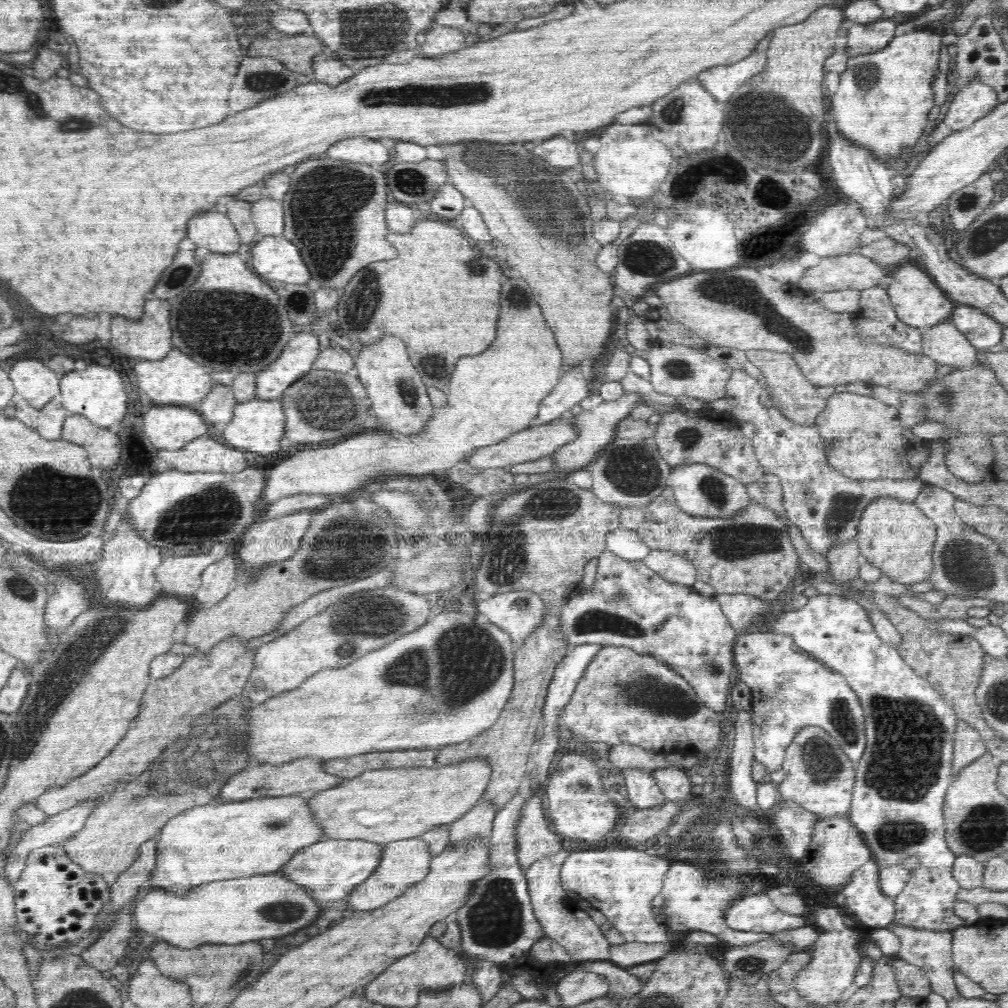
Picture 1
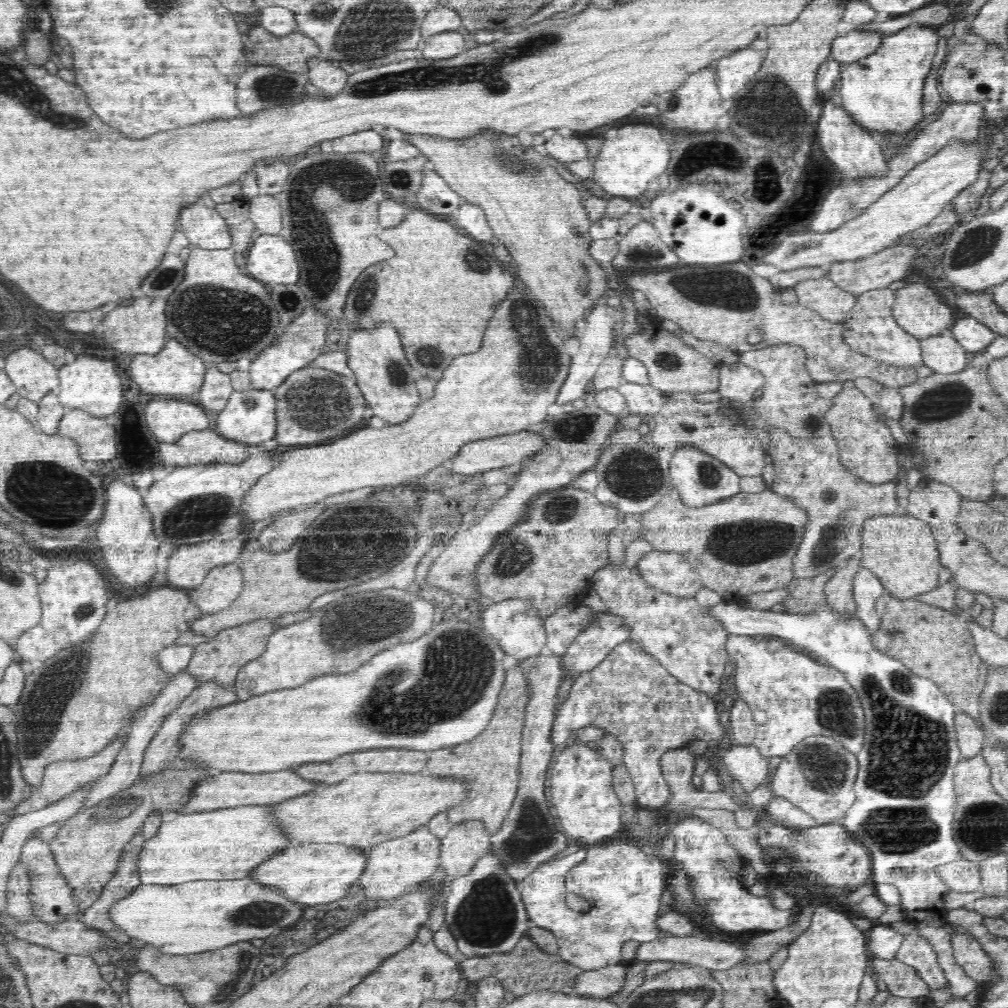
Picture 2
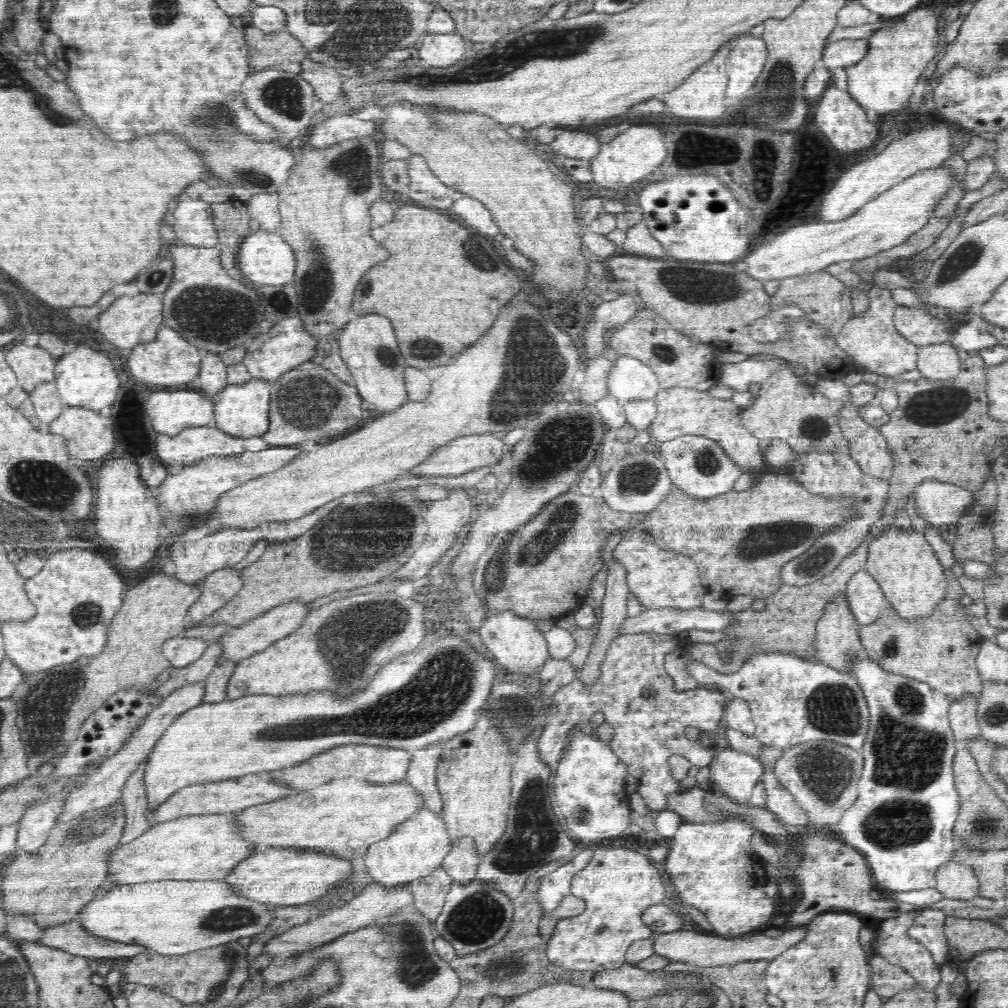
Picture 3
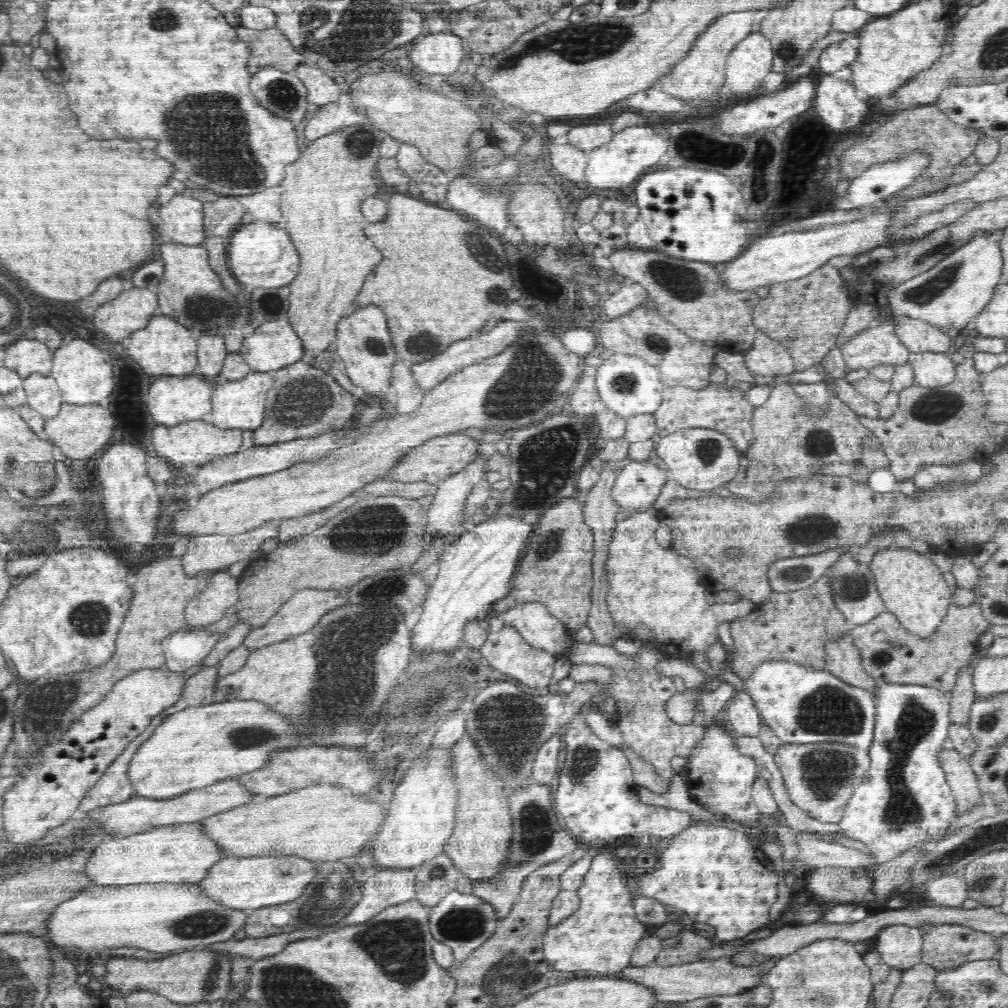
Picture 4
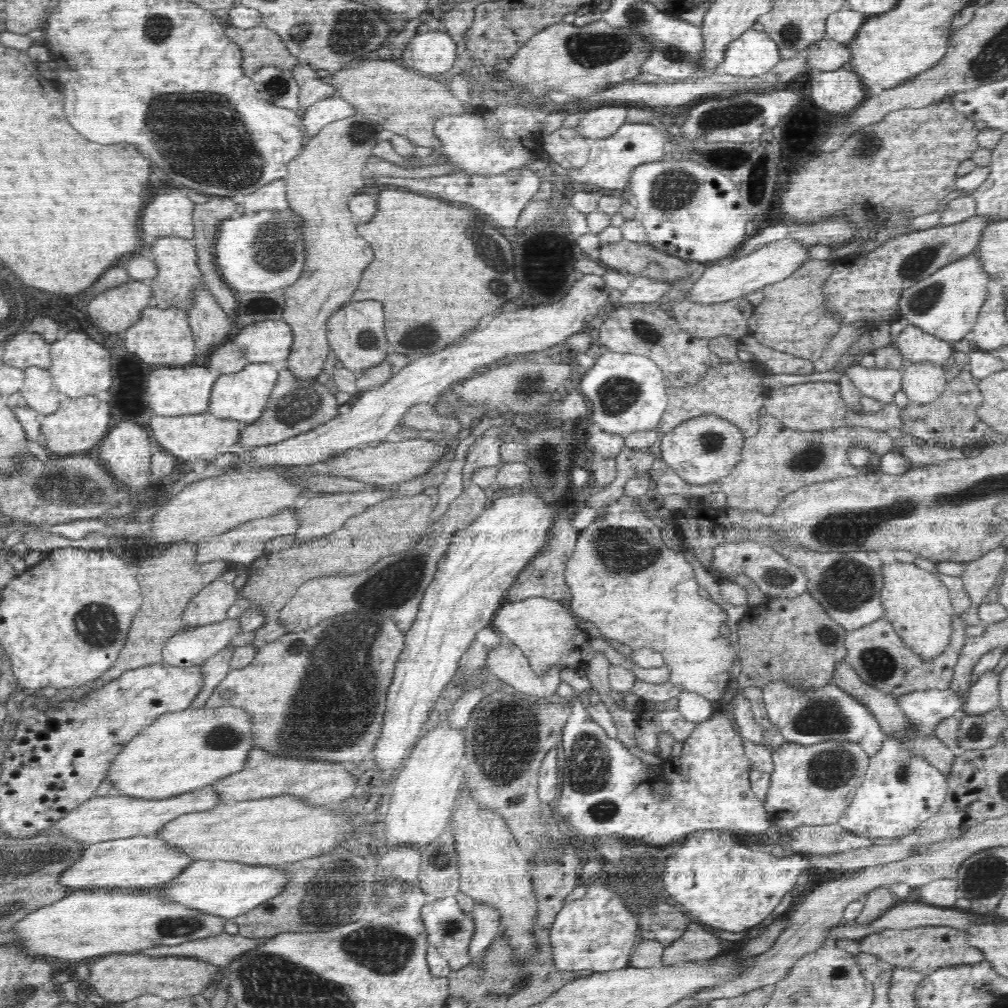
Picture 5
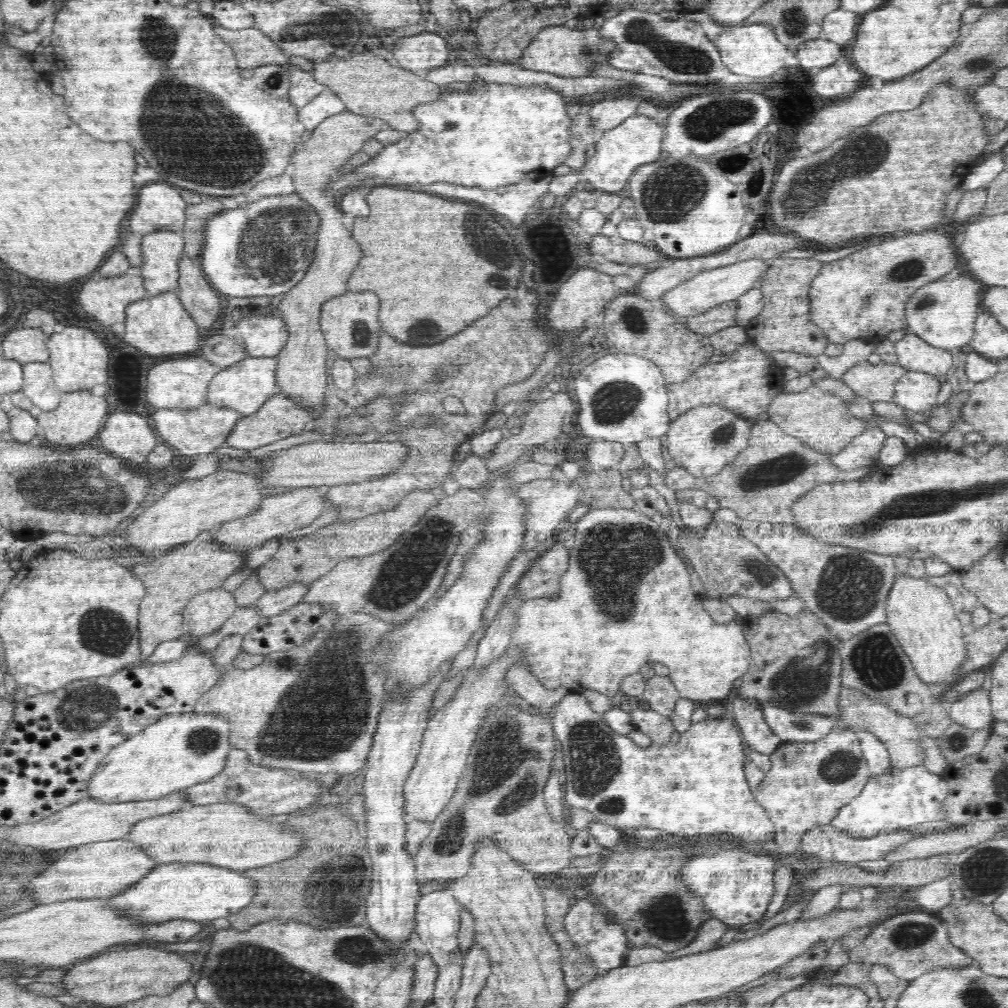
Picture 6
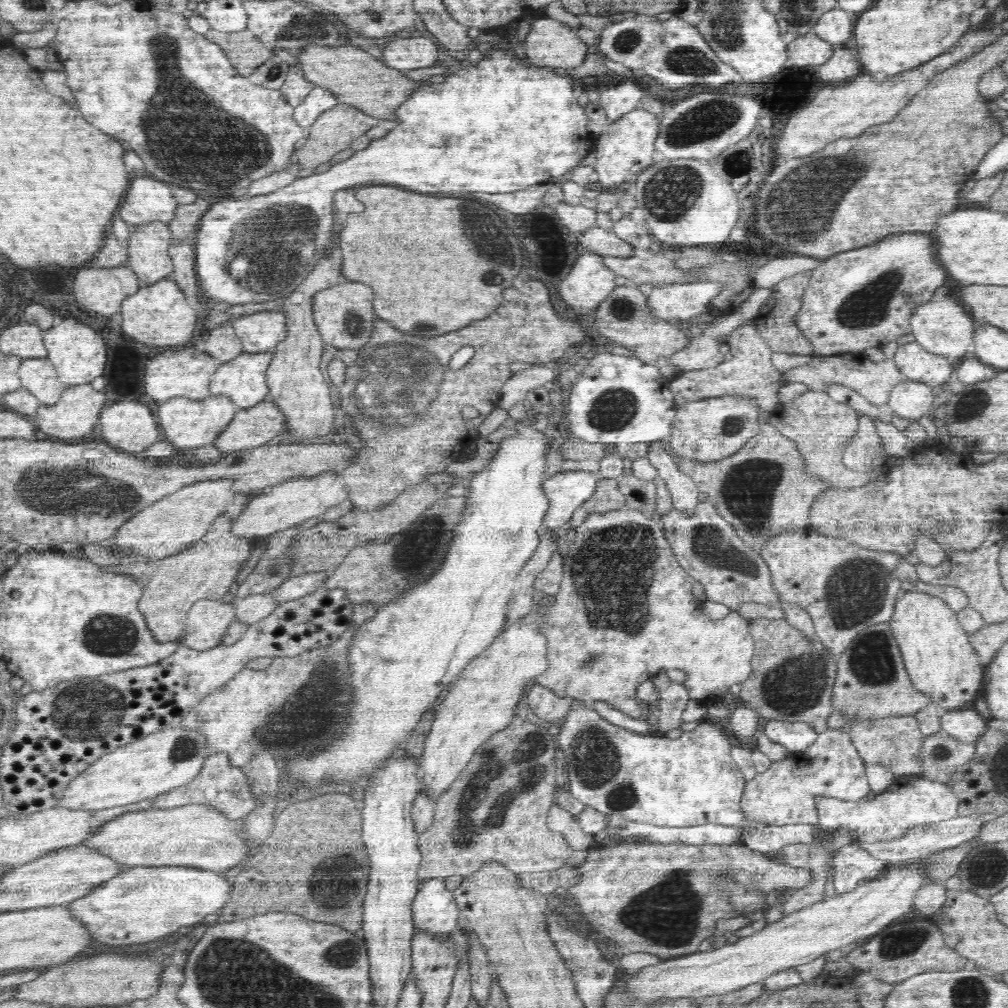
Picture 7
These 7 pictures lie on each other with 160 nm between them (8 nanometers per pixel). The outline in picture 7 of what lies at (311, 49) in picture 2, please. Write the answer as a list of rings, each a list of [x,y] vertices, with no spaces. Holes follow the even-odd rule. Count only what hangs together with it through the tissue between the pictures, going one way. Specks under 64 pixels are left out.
[[[209,29],[206,39],[218,44],[226,53],[233,68],[242,77],[250,77],[258,66],[273,58],[274,52],[260,42],[251,31]]]

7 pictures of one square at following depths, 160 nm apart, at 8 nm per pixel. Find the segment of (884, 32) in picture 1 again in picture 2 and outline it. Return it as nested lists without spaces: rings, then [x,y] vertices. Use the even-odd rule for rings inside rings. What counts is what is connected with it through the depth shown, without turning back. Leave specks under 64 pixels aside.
[[[867,30],[849,31],[846,36],[838,36],[832,41],[830,59],[838,63],[854,63],[876,52],[884,35]]]

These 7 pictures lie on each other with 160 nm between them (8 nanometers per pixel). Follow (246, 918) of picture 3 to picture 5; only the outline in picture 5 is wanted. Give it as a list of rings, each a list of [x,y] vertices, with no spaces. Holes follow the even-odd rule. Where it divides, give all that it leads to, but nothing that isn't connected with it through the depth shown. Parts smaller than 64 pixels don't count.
[[[76,889],[70,896],[29,912],[28,916],[18,921],[12,928],[17,934],[14,944],[24,948],[23,951],[36,957],[52,956],[60,960],[84,960],[94,956],[114,954],[114,952],[136,952],[142,948],[158,945],[177,945],[191,940],[205,939],[223,931],[226,918],[206,914],[199,910],[190,910],[180,904],[164,902],[162,898],[150,898],[146,892],[122,894],[122,892],[106,892],[106,890]]]

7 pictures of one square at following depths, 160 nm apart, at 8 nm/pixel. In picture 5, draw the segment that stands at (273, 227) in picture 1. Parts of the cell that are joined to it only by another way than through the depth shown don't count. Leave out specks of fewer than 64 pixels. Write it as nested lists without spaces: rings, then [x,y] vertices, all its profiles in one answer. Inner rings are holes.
[[[284,179],[274,180],[252,192],[246,194],[244,199],[245,212],[253,213],[258,211],[279,211],[288,209],[288,199],[286,199],[286,183]]]

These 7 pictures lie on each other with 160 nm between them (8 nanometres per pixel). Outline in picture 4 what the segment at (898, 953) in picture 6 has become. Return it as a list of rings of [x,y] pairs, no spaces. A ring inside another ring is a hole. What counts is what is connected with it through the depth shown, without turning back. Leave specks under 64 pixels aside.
[[[941,924],[922,932],[921,962],[939,971],[953,969],[966,962],[992,959],[998,950],[995,937],[960,924]]]

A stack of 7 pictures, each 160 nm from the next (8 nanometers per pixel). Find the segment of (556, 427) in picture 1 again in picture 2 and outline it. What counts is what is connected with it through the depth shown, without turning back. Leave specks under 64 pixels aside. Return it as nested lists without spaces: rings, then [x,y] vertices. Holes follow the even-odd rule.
[[[520,431],[504,436],[477,440],[464,445],[448,462],[442,465],[443,471],[454,474],[478,474],[492,469],[502,468],[514,463],[520,463],[529,456],[544,448],[546,441],[536,433]]]

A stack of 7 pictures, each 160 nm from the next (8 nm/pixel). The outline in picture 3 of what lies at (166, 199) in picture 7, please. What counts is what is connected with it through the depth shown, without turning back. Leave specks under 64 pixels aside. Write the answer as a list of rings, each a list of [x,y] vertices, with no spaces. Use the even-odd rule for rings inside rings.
[[[188,198],[186,204],[180,202],[178,208],[172,212],[174,216],[173,230],[176,234],[176,243],[192,245],[196,248],[214,247],[217,244],[217,232],[213,225],[212,207],[210,203],[202,199],[193,200]]]

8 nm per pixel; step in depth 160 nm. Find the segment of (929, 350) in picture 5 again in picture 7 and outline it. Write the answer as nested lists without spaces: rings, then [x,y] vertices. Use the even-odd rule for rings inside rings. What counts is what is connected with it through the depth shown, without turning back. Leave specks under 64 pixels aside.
[[[916,341],[900,345],[892,359],[907,380],[917,380],[932,387],[950,380],[953,367],[946,357],[928,352]]]

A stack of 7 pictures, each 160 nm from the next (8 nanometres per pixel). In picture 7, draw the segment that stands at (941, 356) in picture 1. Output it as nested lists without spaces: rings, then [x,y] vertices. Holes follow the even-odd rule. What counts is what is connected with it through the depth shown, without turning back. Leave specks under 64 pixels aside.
[[[905,379],[892,389],[886,407],[900,418],[918,421],[932,413],[934,397],[929,384]]]

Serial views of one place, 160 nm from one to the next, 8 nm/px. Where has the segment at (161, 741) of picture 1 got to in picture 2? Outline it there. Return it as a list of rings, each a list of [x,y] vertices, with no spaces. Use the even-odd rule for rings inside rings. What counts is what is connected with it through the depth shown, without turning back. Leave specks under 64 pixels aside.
[[[258,619],[248,624],[225,628],[211,636],[209,641],[194,647],[193,658],[185,670],[188,671],[188,675],[196,677],[196,686],[210,681],[233,686],[238,671],[252,660],[258,659],[265,652],[269,636],[276,630],[272,619]],[[127,733],[123,735],[123,737],[106,745],[104,749],[97,752],[95,755],[92,755],[90,758],[75,761],[56,761],[49,764],[49,766],[45,768],[42,782],[30,793],[30,796],[28,796],[22,804],[13,810],[13,816],[15,817],[26,814],[27,812],[39,811],[48,806],[55,805],[58,800],[70,796],[71,792],[77,791],[78,788],[84,786],[84,784],[92,783],[93,780],[110,772],[117,754],[121,751],[121,748],[126,742]]]

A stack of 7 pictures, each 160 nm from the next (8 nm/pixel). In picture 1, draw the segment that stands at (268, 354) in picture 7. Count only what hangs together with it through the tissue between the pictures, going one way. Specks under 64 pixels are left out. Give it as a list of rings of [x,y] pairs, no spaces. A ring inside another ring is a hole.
[[[252,397],[247,401],[237,402],[232,418],[222,432],[222,438],[226,440],[229,447],[264,454],[264,456],[272,452],[284,452],[279,445],[285,433],[285,416],[281,399],[260,400],[258,397]]]

